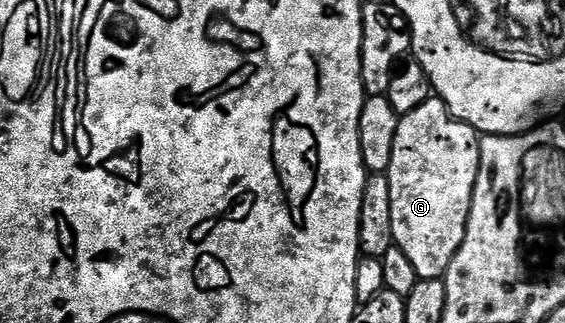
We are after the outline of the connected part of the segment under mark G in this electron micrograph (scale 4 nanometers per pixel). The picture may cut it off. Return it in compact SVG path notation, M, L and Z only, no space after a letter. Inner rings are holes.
M431 96L420 108L401 115L388 171L392 188L394 244L412 260L419 279L442 278L466 235L470 205L480 168L480 135L453 118L445 102Z

